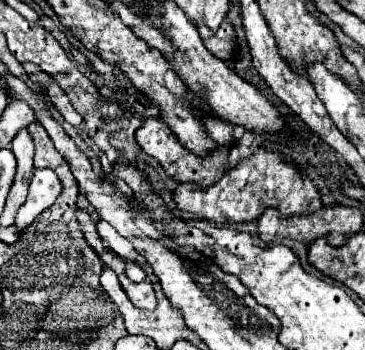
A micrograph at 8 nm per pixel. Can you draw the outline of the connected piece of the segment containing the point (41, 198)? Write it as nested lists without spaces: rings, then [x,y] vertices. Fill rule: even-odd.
[[[36,169],[30,181],[28,197],[16,213],[16,227],[26,229],[44,209],[48,209],[60,195],[60,179],[50,169]]]

